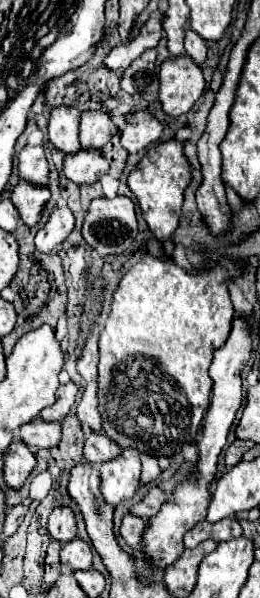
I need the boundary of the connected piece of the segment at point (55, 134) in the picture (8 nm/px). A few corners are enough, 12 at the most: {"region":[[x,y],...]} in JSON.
{"region":[[59,105],[49,115],[49,141],[75,153],[79,117],[75,107]]}

